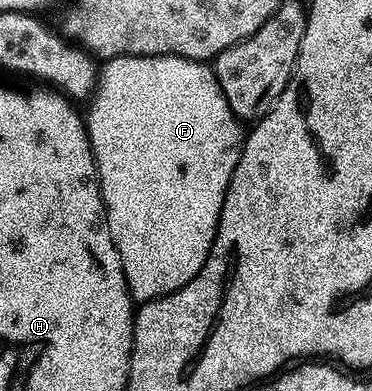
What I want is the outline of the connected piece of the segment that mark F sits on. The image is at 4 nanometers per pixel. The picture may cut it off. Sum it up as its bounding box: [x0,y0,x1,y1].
[86,54,246,301]

